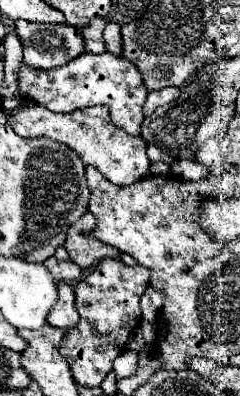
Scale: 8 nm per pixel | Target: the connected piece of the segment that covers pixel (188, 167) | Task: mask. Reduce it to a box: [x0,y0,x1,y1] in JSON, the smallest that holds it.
[171,160,209,180]

